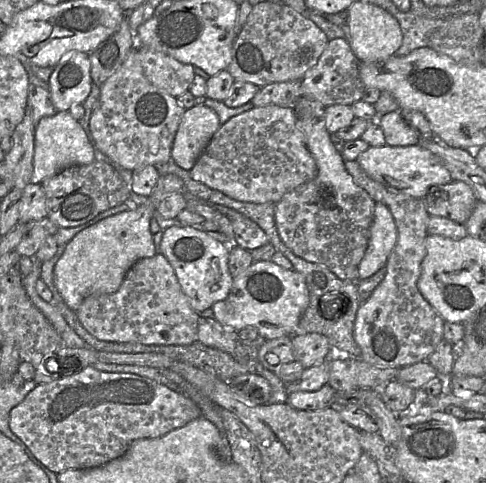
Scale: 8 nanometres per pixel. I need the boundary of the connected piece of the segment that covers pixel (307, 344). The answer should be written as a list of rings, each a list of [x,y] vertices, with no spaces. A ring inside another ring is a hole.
[[[320,333],[292,336],[292,344],[295,360],[305,369],[327,360],[335,351],[330,340]]]

